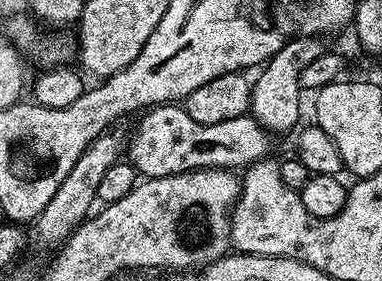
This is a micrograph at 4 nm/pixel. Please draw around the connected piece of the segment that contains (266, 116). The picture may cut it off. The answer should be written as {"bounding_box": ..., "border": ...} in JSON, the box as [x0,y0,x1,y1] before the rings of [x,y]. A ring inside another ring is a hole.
{"bounding_box":[250,33,328,133],"border":[[[313,33],[305,34],[299,39],[287,38],[279,51],[257,72],[258,80],[256,78],[253,80],[250,111],[254,120],[271,133],[290,130],[293,132],[299,126],[298,118],[302,115],[302,98],[304,98],[300,73],[304,65],[308,65],[308,61],[316,61],[316,57],[320,57],[328,49],[327,44],[322,44],[325,42],[319,36]]]}

